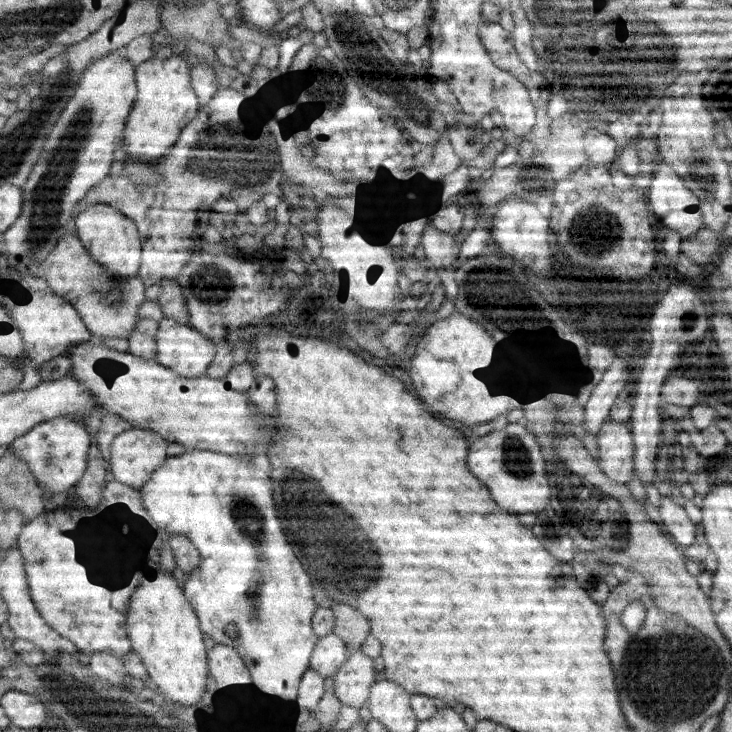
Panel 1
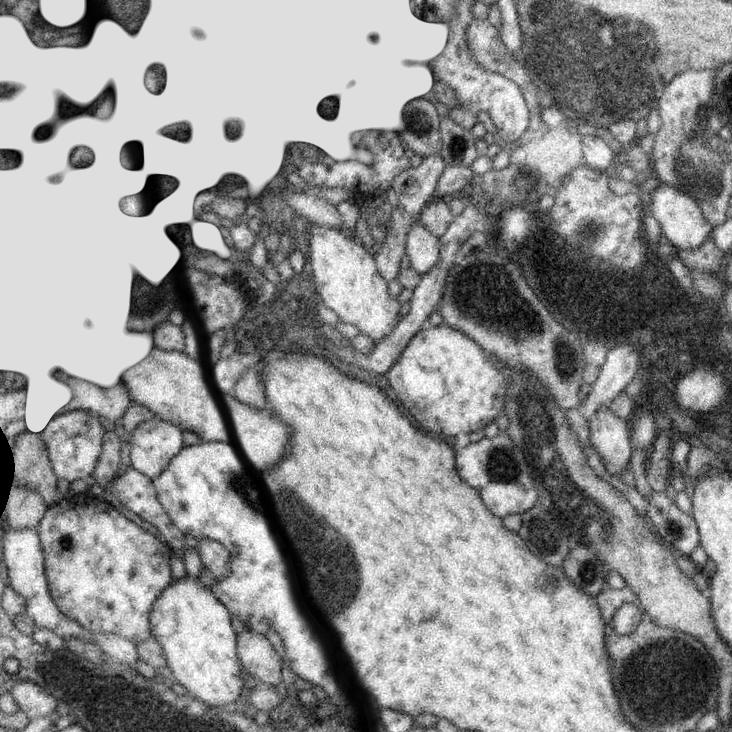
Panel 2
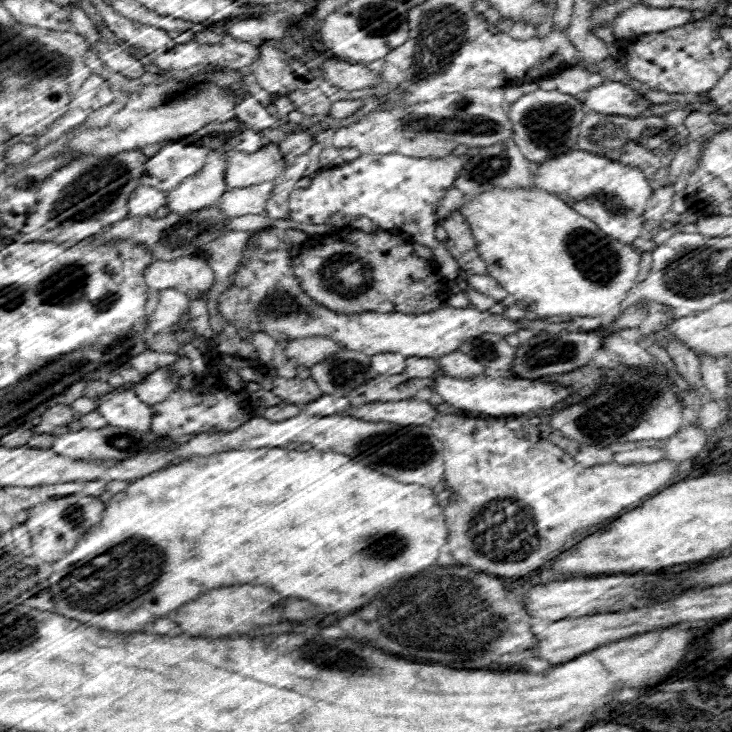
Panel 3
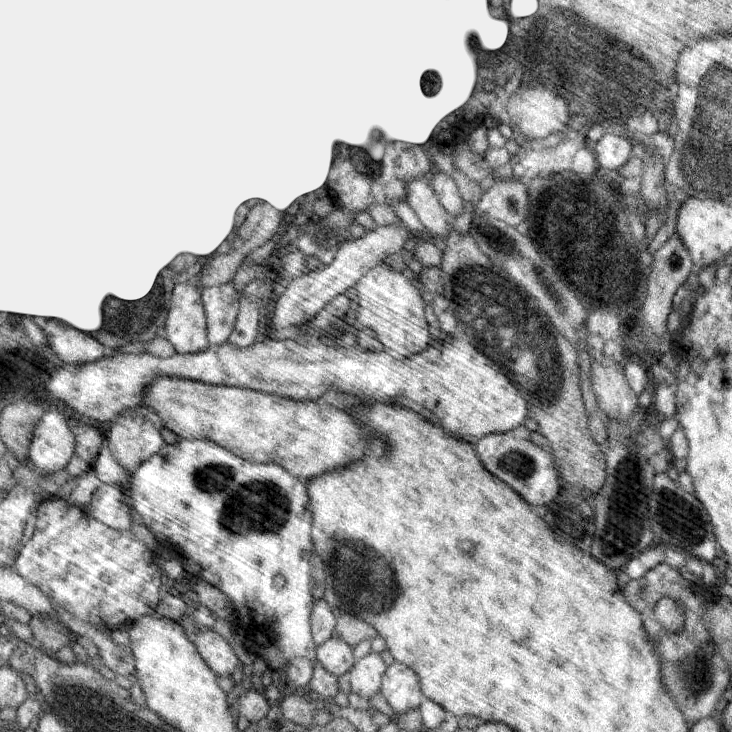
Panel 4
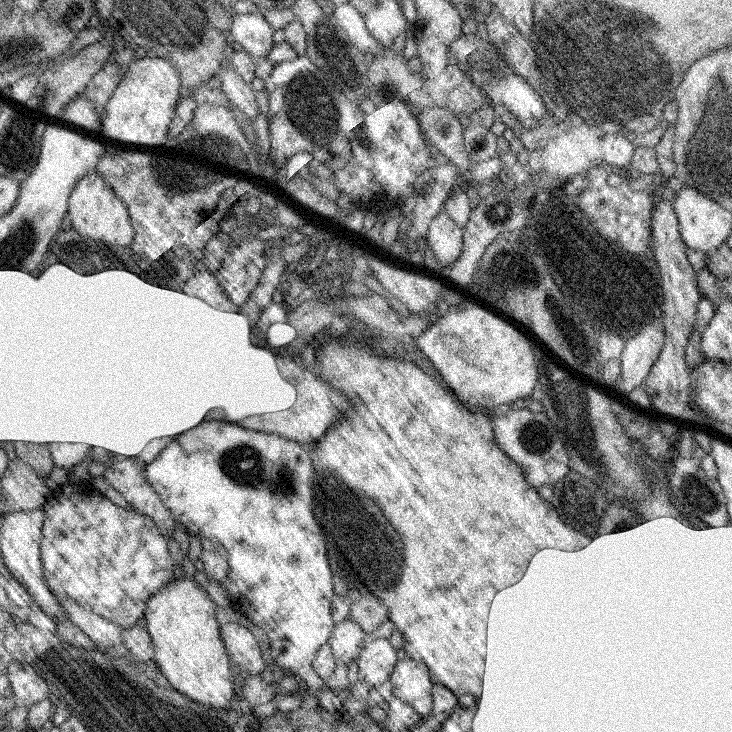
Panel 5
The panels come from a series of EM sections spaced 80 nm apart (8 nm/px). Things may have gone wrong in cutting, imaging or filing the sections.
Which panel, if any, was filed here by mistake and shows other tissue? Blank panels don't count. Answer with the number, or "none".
3

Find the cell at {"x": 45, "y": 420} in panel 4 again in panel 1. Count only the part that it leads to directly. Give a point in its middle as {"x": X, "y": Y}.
{"x": 57, "y": 452}

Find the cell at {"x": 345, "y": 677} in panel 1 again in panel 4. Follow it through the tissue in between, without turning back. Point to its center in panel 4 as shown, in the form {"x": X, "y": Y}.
{"x": 364, "y": 678}

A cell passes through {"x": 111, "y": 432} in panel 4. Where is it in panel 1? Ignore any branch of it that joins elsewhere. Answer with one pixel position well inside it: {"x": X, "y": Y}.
{"x": 135, "y": 454}

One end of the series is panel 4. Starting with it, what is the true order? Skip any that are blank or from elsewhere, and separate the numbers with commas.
4, 5, 2, 1

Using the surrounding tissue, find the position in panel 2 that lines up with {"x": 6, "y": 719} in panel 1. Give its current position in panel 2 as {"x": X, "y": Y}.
{"x": 20, "y": 714}

